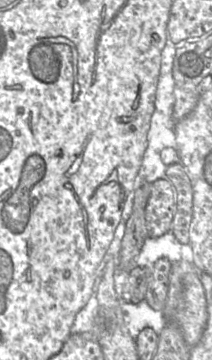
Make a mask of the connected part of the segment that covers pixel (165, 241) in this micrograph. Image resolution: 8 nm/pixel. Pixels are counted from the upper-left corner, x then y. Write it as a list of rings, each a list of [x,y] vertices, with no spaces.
[[[169,230],[157,238],[148,237],[140,253],[135,259],[135,267],[150,268],[160,258],[170,262],[185,260],[193,263],[192,248],[189,244],[181,244]]]

